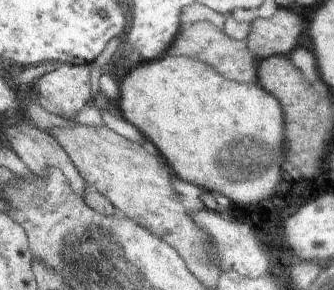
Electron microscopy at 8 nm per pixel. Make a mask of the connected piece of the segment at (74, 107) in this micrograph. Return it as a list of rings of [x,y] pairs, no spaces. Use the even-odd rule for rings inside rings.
[[[63,64],[41,77],[39,103],[66,119],[76,117],[92,101],[92,65]]]

